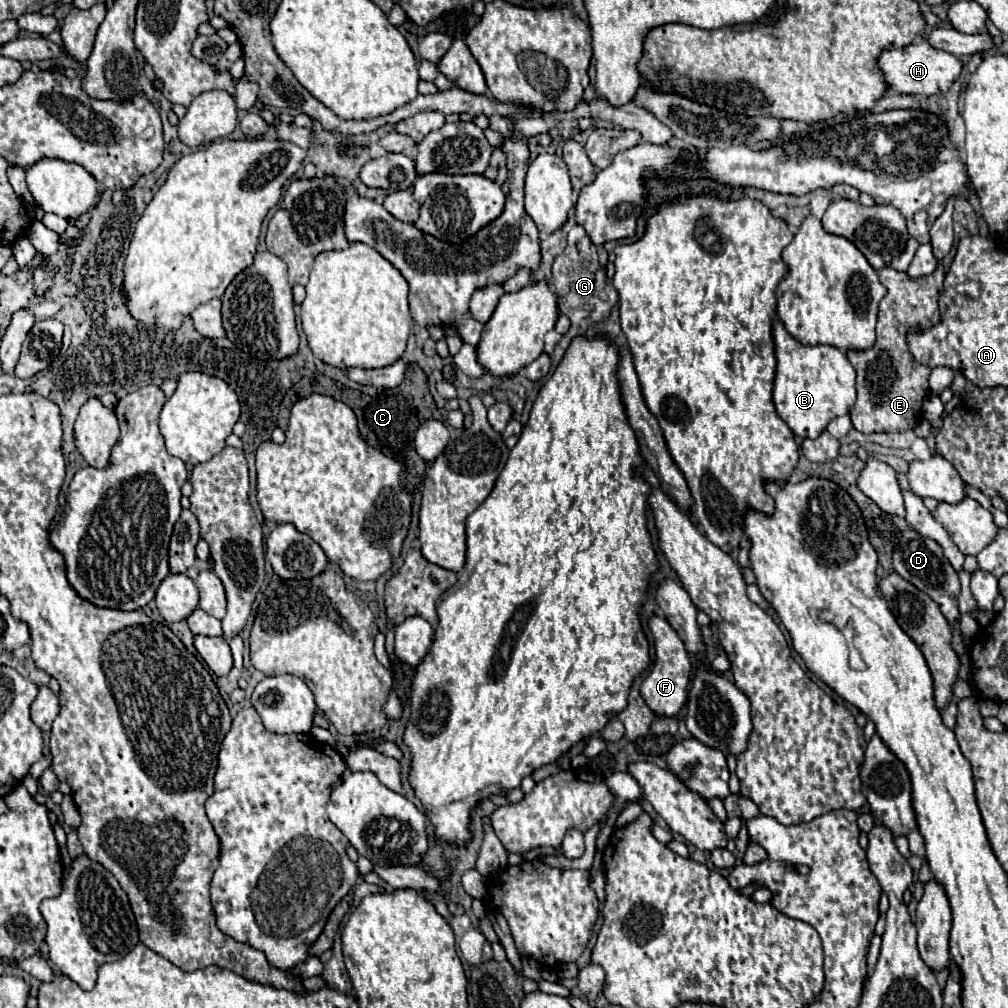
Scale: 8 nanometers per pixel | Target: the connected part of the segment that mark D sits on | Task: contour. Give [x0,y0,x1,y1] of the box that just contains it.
[892,529,960,625]

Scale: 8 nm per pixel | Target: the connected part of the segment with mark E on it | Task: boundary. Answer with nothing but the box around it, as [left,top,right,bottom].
[848,263,944,433]

